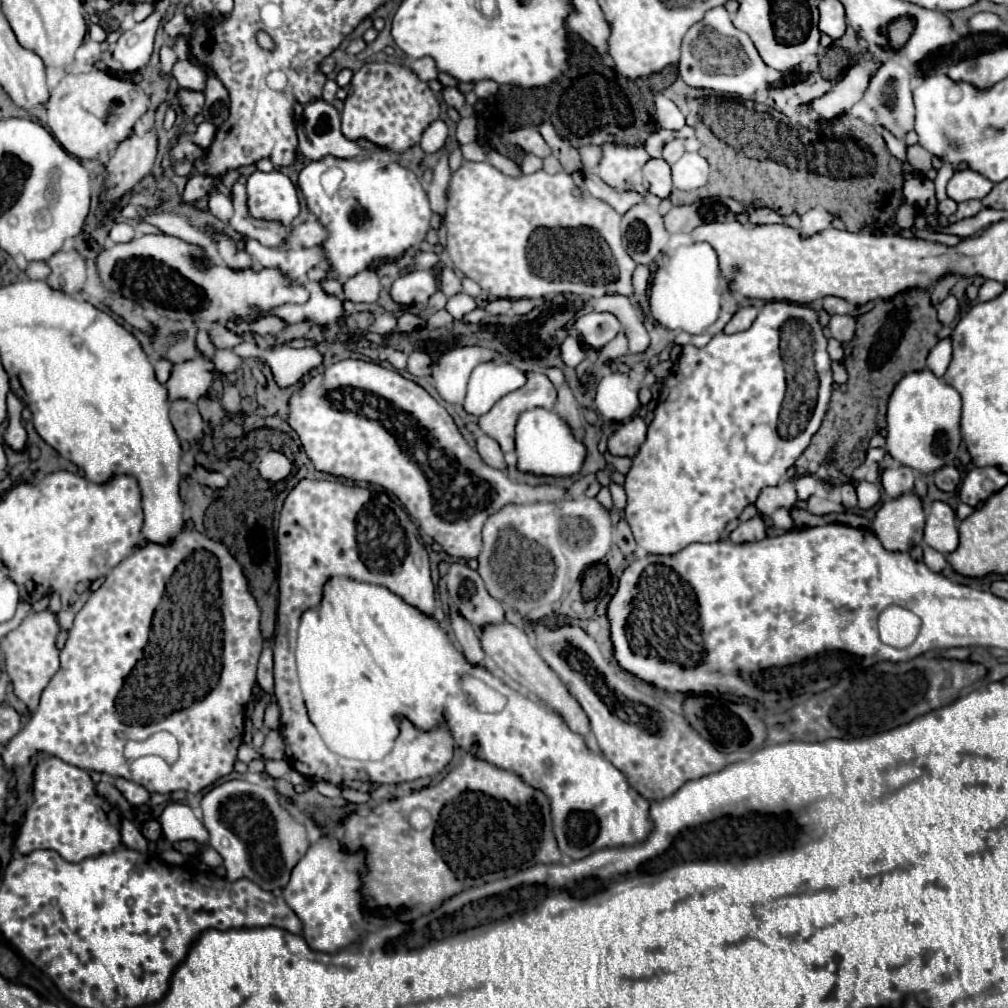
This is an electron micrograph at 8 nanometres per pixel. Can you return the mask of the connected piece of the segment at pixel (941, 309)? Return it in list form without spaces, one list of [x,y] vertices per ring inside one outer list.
[[[950,294],[944,302],[940,302],[936,306],[936,310],[938,310],[938,320],[942,324],[952,324],[956,320],[956,316],[958,316],[958,300]]]

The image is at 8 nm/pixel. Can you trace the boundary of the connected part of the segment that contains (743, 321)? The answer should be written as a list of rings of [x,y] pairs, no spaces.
[[[742,306],[742,308],[734,314],[734,318],[726,324],[724,332],[726,332],[726,334],[744,332],[744,330],[750,328],[750,324],[756,320],[756,314],[758,314],[758,310],[756,310],[754,306]]]

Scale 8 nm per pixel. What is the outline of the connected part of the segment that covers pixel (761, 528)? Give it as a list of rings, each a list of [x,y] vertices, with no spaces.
[[[760,516],[748,520],[748,522],[742,522],[732,534],[730,534],[730,540],[734,544],[744,544],[744,542],[758,542],[758,540],[764,540],[766,538],[766,524]]]

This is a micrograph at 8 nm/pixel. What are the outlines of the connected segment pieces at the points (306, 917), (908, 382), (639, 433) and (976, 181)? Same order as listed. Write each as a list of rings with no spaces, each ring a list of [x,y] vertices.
[[[320,838],[292,870],[292,878],[284,888],[286,904],[304,924],[304,938],[318,952],[338,952],[358,942],[366,934],[362,916],[362,892],[358,872],[364,868],[364,852],[348,854],[338,838]]]
[[[930,370],[910,372],[894,388],[888,400],[888,434],[886,452],[902,466],[932,476],[938,468],[950,466],[960,446],[960,412],[958,392]]]
[[[640,416],[630,418],[608,436],[608,452],[614,456],[632,458],[646,440],[646,424]]]
[[[964,168],[954,172],[954,176],[948,180],[946,192],[954,202],[966,202],[972,198],[982,200],[992,190],[992,186],[994,184],[982,174],[972,172],[970,168]]]

